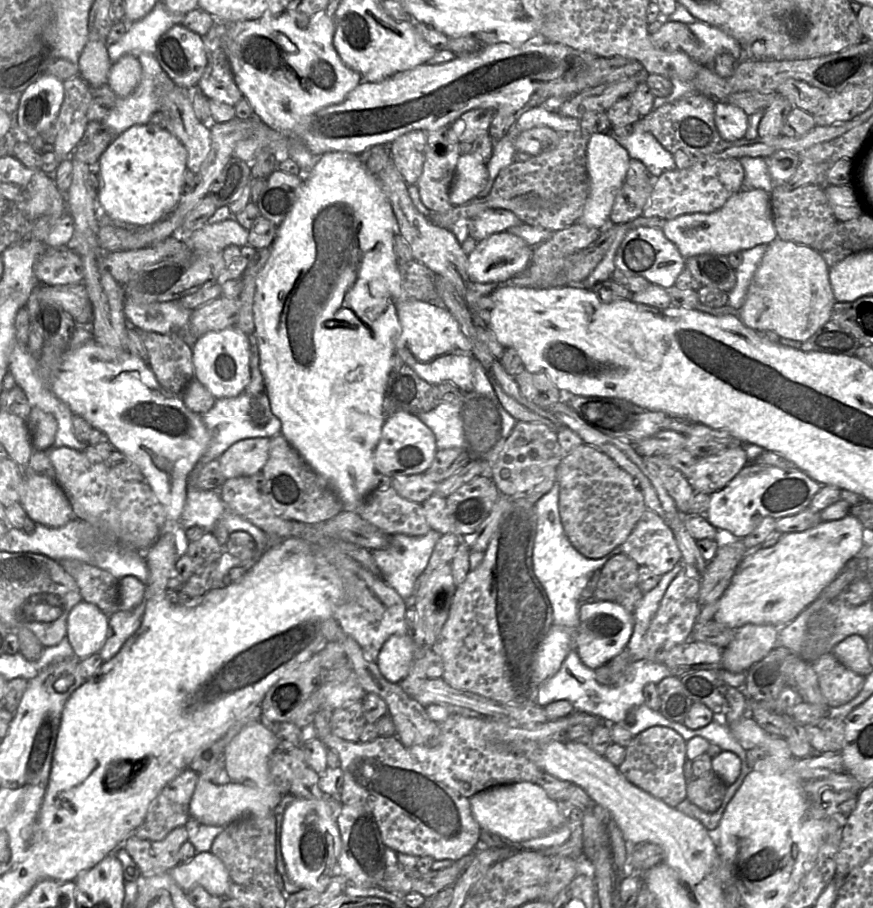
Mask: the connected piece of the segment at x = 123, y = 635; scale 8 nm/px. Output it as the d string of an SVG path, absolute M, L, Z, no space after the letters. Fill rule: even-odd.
M119 609L108 621L106 640L99 652L103 662L113 658L125 642L139 629L142 618L132 610Z

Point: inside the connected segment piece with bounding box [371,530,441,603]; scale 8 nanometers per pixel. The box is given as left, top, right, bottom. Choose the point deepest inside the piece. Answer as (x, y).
(400, 564)

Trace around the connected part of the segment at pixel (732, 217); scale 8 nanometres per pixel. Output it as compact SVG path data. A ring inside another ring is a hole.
M742 188L733 194L724 205L710 213L693 213L666 220L663 234L679 250L684 259L704 253L716 253L728 256L735 251L744 251L757 245L768 245L777 238L771 210L770 193L763 189Z

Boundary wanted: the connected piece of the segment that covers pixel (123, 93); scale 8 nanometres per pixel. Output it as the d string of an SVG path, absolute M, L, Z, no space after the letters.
M125 54L111 65L107 86L120 98L128 97L138 86L142 66L137 56Z

